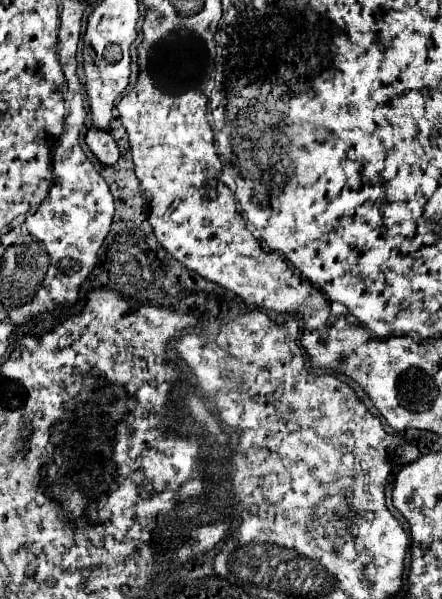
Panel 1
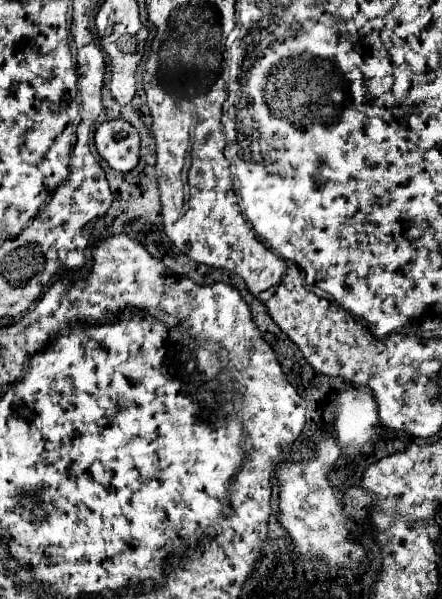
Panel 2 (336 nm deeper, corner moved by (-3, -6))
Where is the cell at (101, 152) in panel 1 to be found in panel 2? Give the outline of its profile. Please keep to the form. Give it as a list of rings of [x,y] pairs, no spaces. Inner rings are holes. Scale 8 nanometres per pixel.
[[[125,120],[103,122],[95,132],[101,158],[119,172],[131,172],[139,164],[139,132]]]

